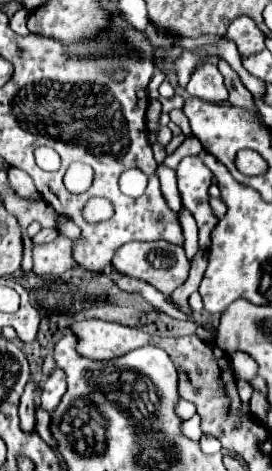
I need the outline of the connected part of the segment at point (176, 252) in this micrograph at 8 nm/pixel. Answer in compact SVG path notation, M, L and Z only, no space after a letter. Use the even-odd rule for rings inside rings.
M166 241L136 243L136 245L134 243L126 243L112 257L112 265L122 275L142 279L142 281L154 285L164 295L172 295L172 291L176 287L180 287L188 279L188 271L190 271L190 263L188 263L188 259L184 255L184 249L180 245L172 245L172 243L166 243Z

